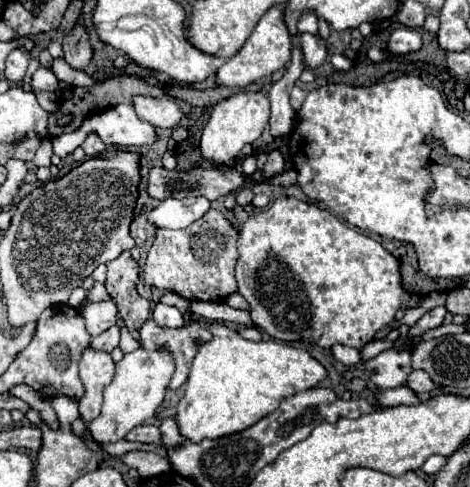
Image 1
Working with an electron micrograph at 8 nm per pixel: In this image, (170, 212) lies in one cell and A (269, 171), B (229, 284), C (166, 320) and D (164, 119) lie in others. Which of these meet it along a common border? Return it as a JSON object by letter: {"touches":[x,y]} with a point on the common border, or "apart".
{"A":"apart","B":{"touches":[185,226]},"C":"apart","D":"apart"}

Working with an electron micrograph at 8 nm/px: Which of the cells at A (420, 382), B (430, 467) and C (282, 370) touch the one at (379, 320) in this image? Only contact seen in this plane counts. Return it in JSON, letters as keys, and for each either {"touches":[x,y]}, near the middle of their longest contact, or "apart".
{"A":"apart","B":"apart","C":{"touches":[285,341]}}

